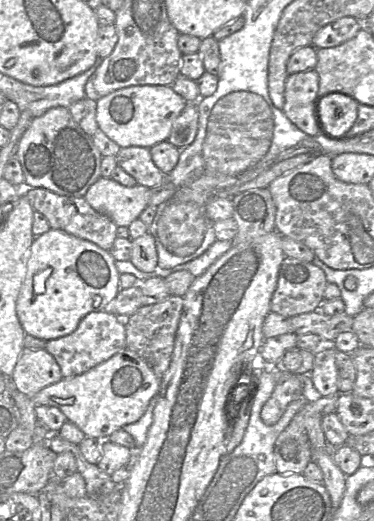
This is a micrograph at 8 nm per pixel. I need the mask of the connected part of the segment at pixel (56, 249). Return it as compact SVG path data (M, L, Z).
M50 228L35 237L27 272L16 301L16 313L26 334L50 341L71 334L91 312L103 311L120 290L120 273L109 251Z

